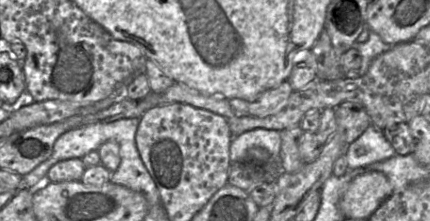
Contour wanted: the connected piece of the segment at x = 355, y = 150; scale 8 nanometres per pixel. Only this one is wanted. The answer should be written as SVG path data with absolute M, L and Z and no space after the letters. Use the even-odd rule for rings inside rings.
M372 124L345 150L345 158L349 169L381 162L395 154L397 153L385 138L382 130Z

